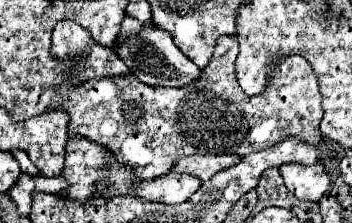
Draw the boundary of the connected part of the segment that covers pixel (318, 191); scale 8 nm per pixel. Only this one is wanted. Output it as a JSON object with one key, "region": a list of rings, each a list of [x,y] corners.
{"region":[[[283,164],[279,168],[285,186],[291,194],[295,194],[299,200],[311,200],[319,202],[321,196],[329,188],[329,174],[321,164],[315,166],[303,166],[303,164]]]}

